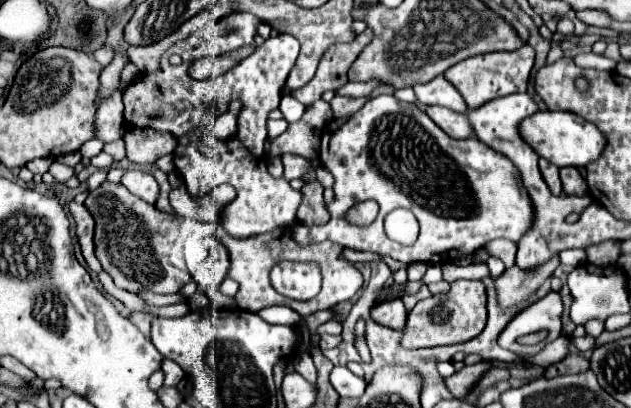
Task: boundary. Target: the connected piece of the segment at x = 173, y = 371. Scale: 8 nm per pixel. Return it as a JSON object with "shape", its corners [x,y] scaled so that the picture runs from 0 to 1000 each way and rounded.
{"shape":[[[265,877],[258,882],[255,904],[261,917],[258,939],[260,946],[279,949],[284,934],[293,922],[293,914],[287,900],[276,885]]]}

